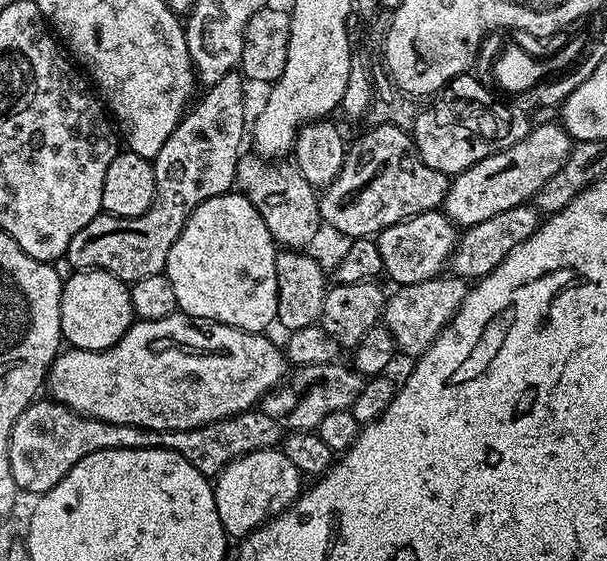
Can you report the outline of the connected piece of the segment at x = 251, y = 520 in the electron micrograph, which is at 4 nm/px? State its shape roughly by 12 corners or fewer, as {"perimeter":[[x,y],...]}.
{"perimeter":[[279,448],[247,452],[213,482],[215,512],[244,538],[297,501]]}

